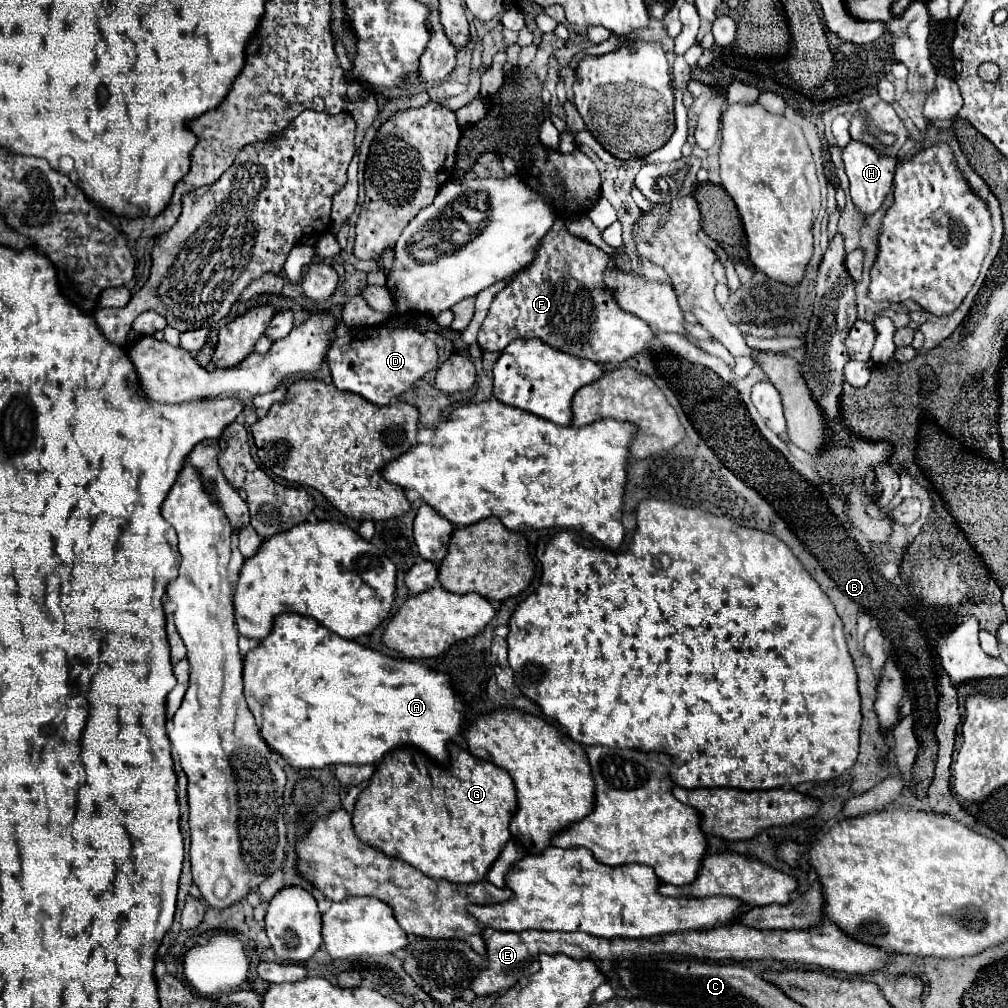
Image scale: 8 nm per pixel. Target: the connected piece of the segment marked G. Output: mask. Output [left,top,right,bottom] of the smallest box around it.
[352,743,516,883]

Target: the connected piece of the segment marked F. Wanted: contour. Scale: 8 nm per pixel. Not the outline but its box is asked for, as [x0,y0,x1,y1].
[478,219,654,365]

